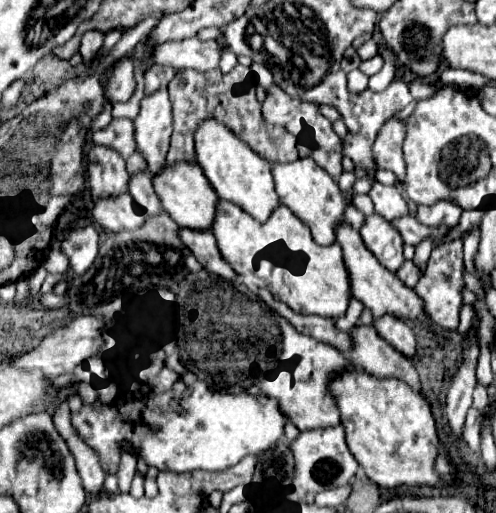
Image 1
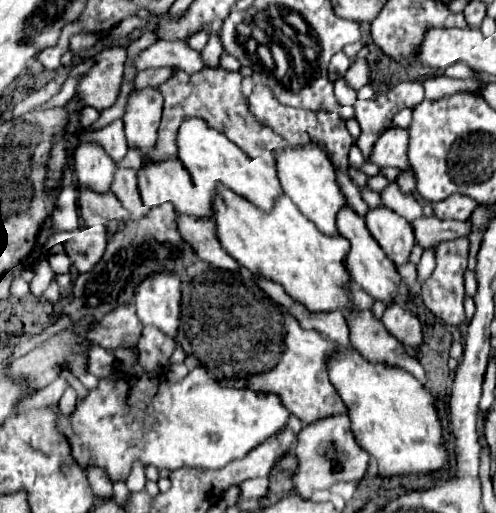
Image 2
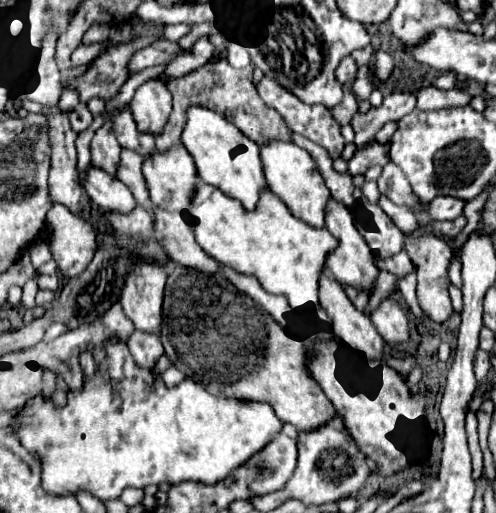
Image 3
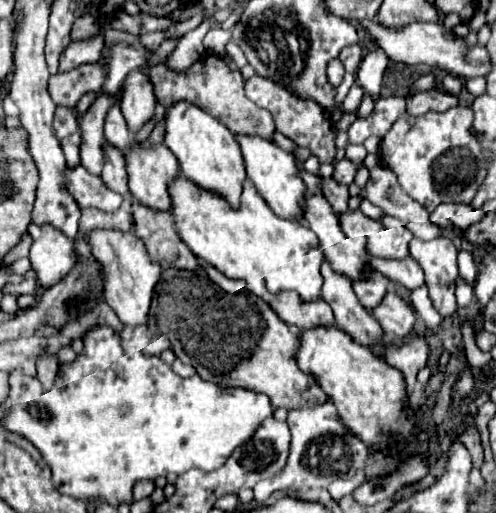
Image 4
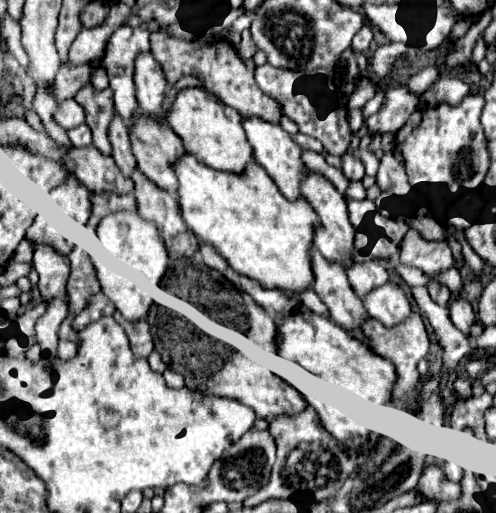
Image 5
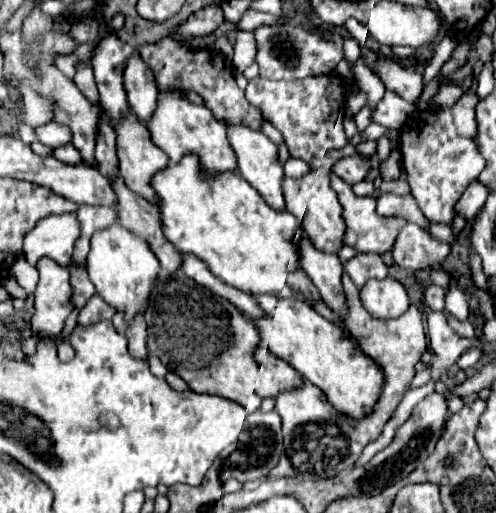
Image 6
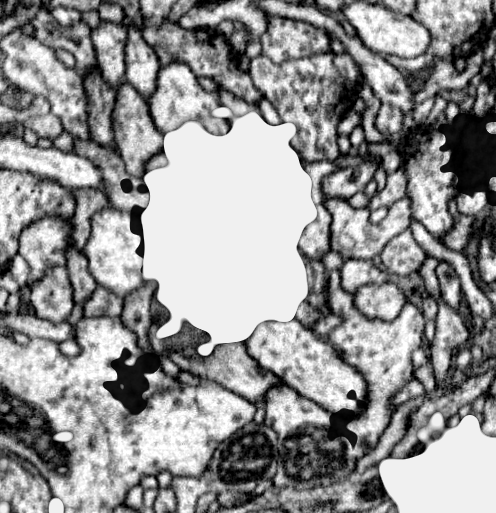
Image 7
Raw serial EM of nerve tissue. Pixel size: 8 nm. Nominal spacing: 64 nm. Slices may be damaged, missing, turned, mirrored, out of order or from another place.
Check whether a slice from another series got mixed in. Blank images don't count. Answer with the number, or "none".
none

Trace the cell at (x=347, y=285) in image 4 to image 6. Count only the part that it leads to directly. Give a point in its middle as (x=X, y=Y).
(x=325, y=269)

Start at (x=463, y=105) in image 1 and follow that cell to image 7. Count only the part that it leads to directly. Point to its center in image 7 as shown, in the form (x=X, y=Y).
(x=429, y=159)

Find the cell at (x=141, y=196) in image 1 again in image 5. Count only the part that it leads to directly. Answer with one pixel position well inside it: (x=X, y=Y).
(x=121, y=140)

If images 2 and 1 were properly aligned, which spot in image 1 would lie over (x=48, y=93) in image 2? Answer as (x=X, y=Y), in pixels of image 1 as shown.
(x=58, y=88)

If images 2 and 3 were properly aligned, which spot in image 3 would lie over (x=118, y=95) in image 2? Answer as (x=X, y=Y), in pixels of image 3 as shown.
(x=131, y=91)

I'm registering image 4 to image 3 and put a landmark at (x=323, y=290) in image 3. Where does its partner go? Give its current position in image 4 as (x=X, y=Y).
(x=330, y=289)

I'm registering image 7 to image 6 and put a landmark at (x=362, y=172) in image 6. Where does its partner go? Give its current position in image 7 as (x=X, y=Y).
(x=358, y=184)

